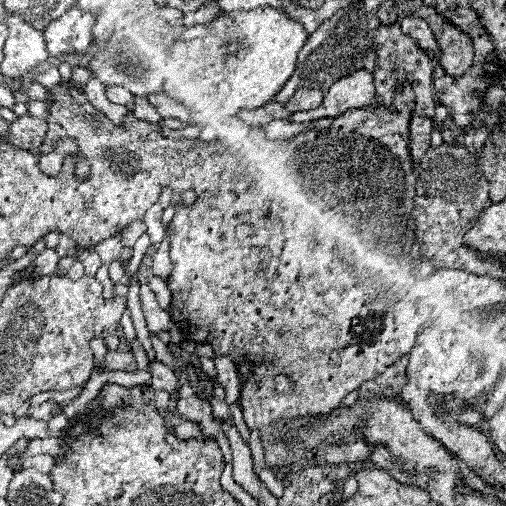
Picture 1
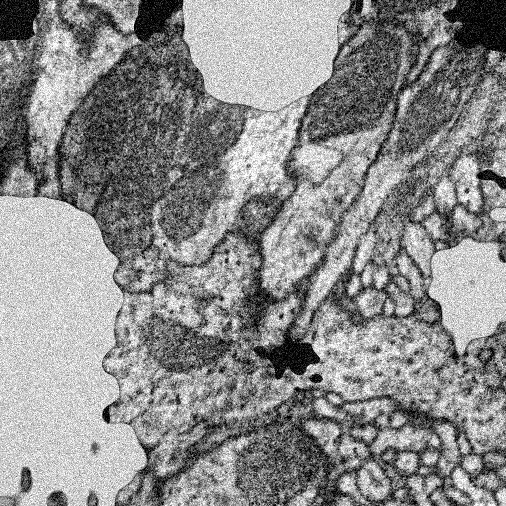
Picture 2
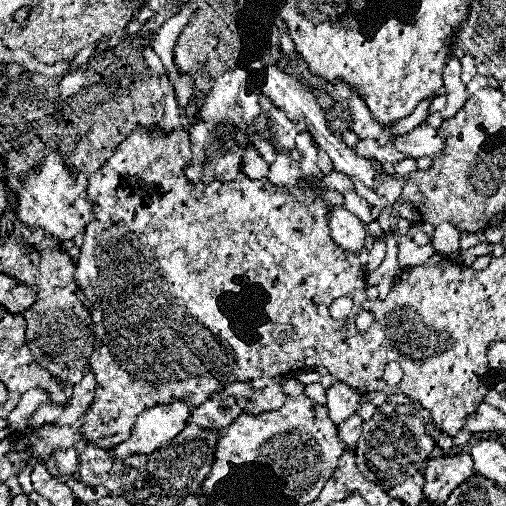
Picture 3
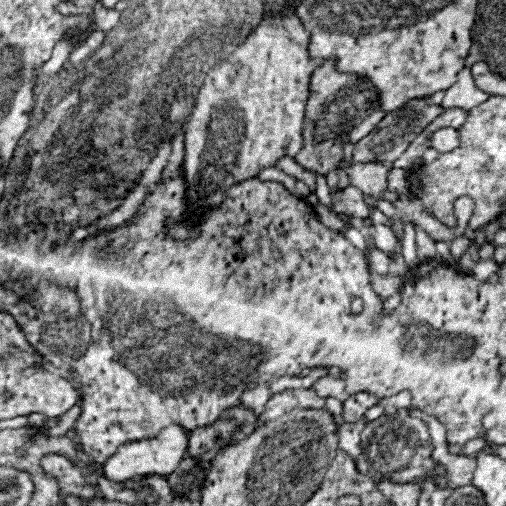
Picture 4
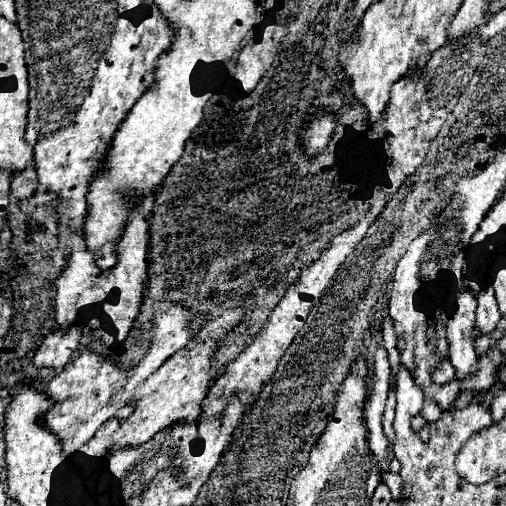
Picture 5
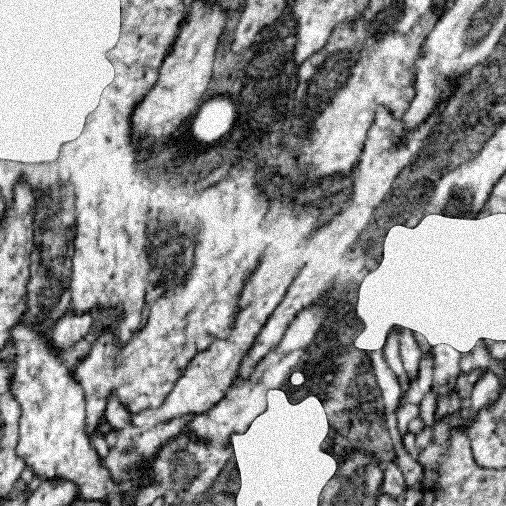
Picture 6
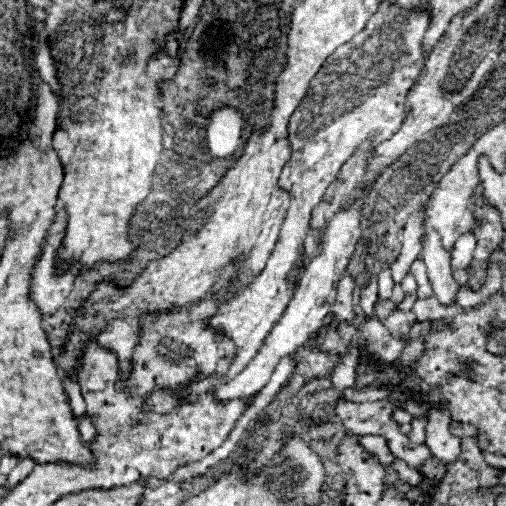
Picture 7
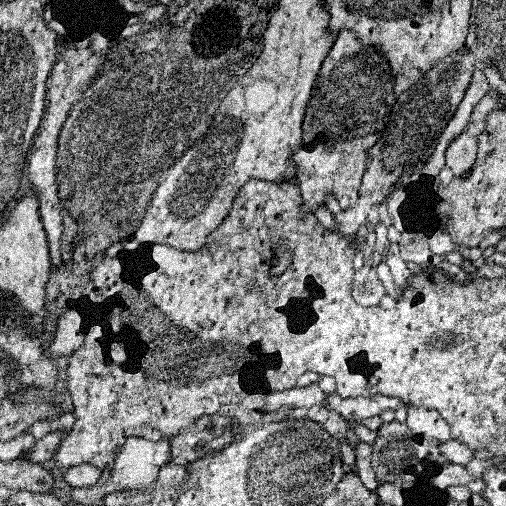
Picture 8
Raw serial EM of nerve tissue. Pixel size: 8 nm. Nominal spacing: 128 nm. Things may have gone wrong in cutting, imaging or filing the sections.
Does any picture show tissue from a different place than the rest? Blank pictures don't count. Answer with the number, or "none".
none

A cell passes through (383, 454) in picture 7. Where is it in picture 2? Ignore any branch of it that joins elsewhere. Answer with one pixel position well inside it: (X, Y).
(366, 434)

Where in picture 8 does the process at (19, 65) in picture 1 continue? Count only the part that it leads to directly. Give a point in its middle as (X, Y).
(505, 496)

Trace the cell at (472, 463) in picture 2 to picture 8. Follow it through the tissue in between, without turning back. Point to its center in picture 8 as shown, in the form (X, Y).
(457, 453)

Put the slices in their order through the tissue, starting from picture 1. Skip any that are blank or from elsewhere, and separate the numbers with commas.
1, 3, 4, 8, 2, 7, 6, 5

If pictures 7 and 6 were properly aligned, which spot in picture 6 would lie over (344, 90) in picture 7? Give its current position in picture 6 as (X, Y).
(336, 86)

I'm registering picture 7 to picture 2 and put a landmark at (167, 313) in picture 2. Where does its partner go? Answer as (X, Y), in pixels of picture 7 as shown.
(155, 314)

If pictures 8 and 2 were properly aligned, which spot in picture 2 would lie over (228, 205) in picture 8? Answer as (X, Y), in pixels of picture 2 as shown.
(221, 213)

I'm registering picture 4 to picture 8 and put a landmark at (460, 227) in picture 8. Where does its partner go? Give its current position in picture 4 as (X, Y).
(455, 216)

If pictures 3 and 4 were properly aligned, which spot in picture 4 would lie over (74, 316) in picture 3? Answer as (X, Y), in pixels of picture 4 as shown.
(74, 319)

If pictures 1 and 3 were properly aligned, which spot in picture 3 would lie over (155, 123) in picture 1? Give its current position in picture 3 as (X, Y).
(370, 383)

